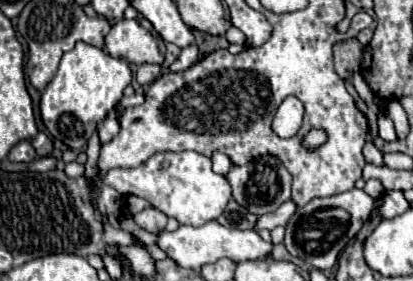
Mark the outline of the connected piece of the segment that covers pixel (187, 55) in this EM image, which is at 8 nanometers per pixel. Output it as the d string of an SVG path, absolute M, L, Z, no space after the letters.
M191 44L191 46L187 46L187 48L181 50L181 56L169 66L169 70L171 70L171 72L181 72L181 70L189 68L189 66L195 64L195 62L197 62L197 46Z

